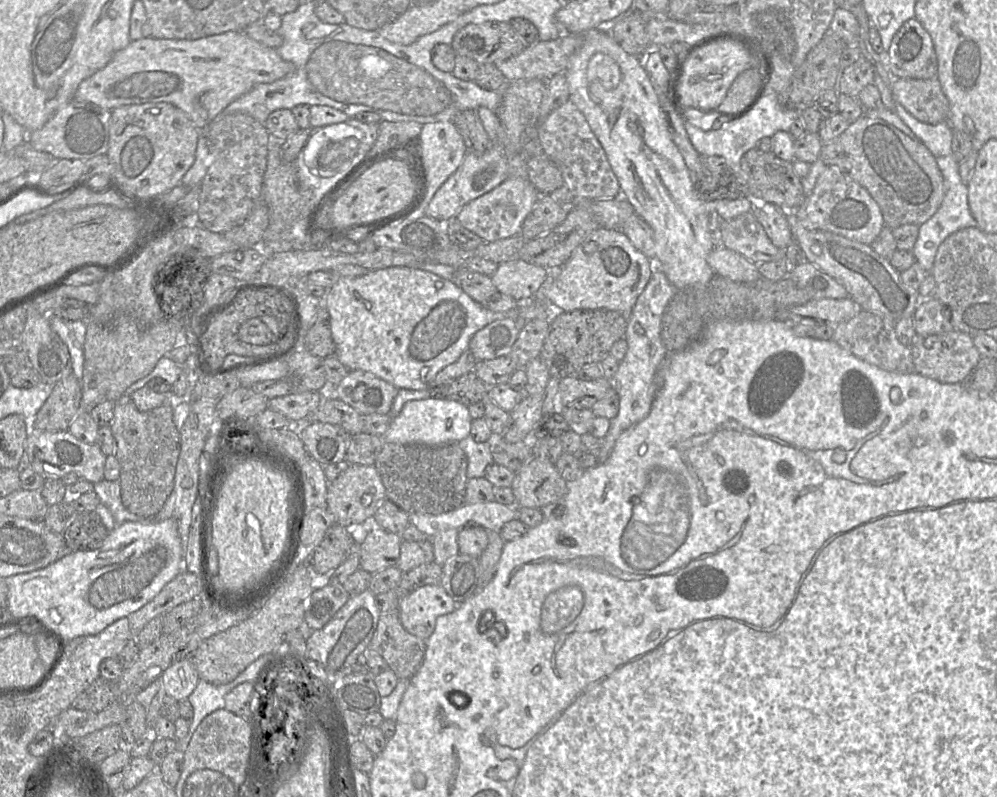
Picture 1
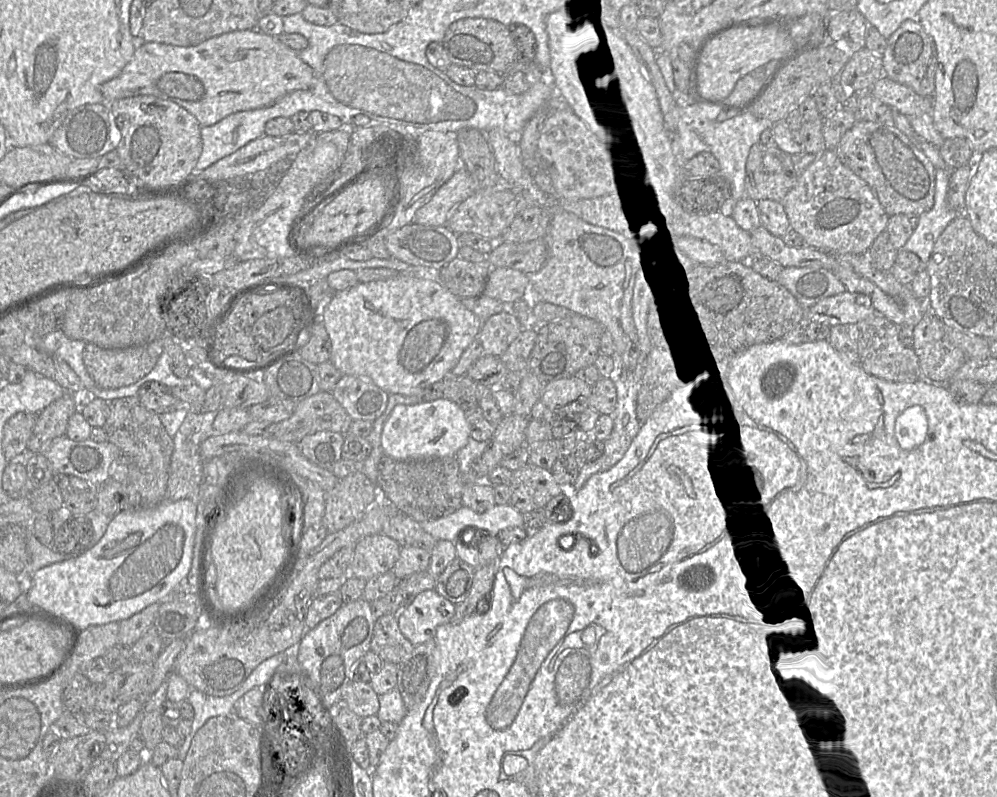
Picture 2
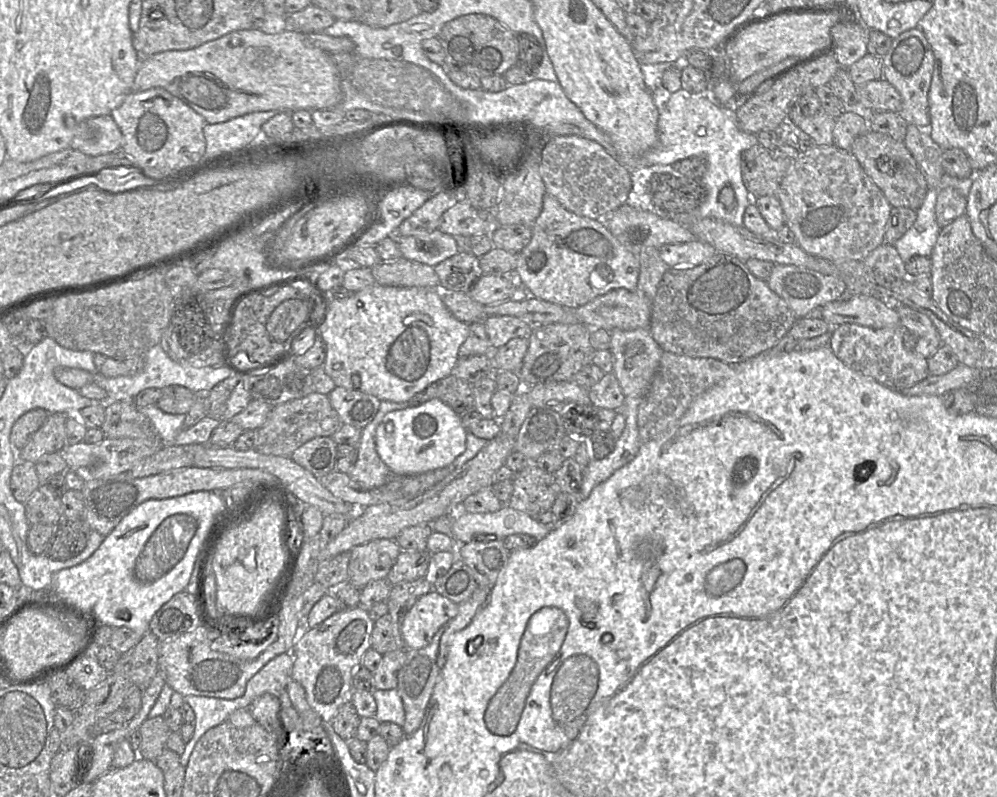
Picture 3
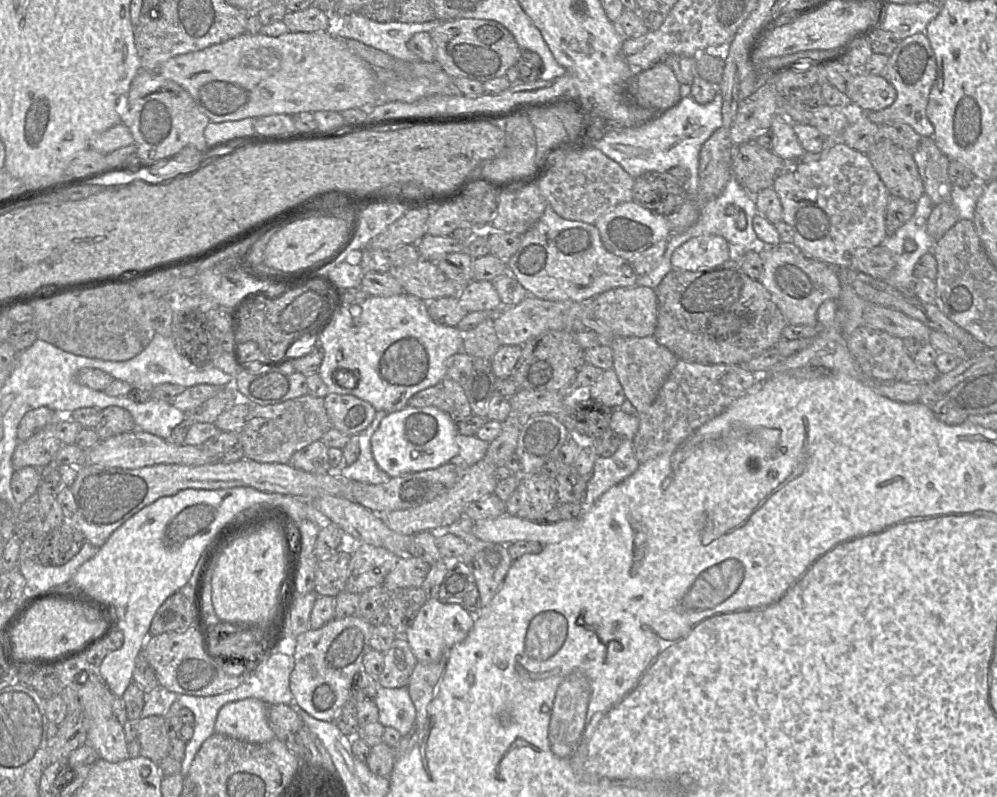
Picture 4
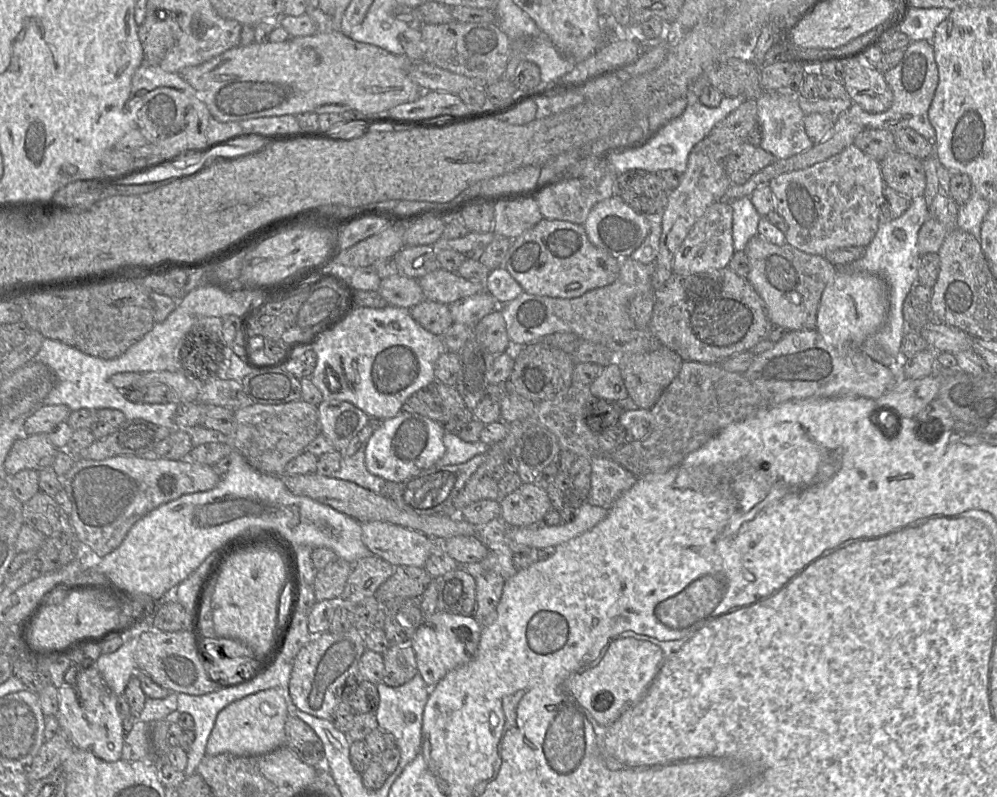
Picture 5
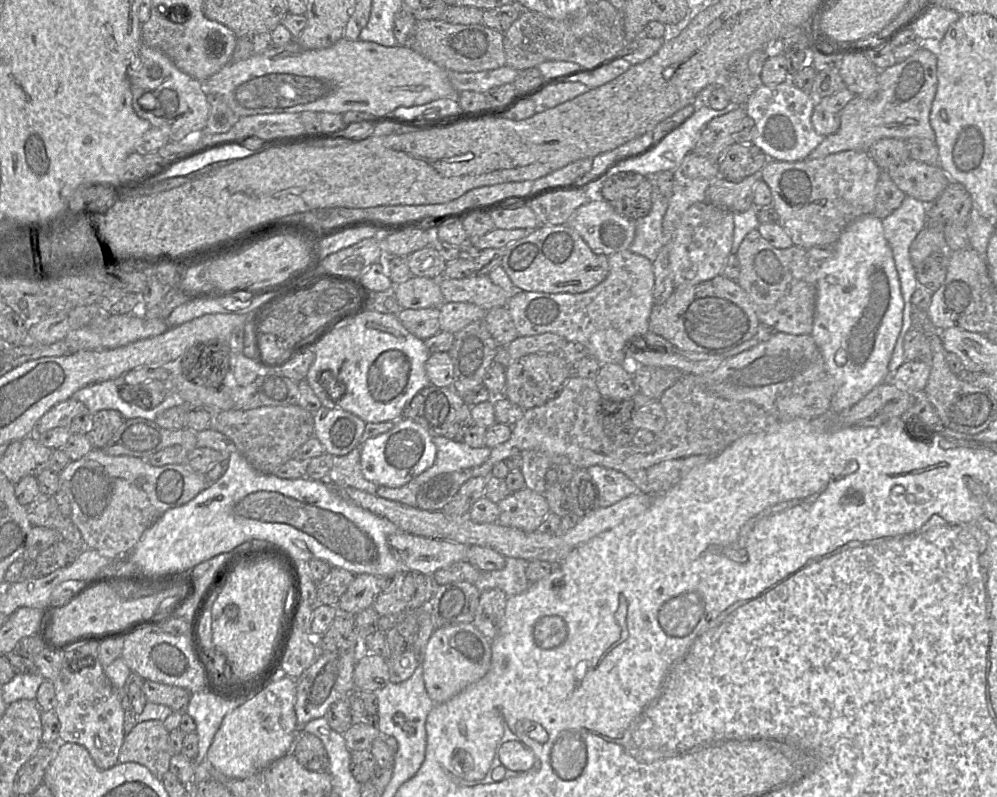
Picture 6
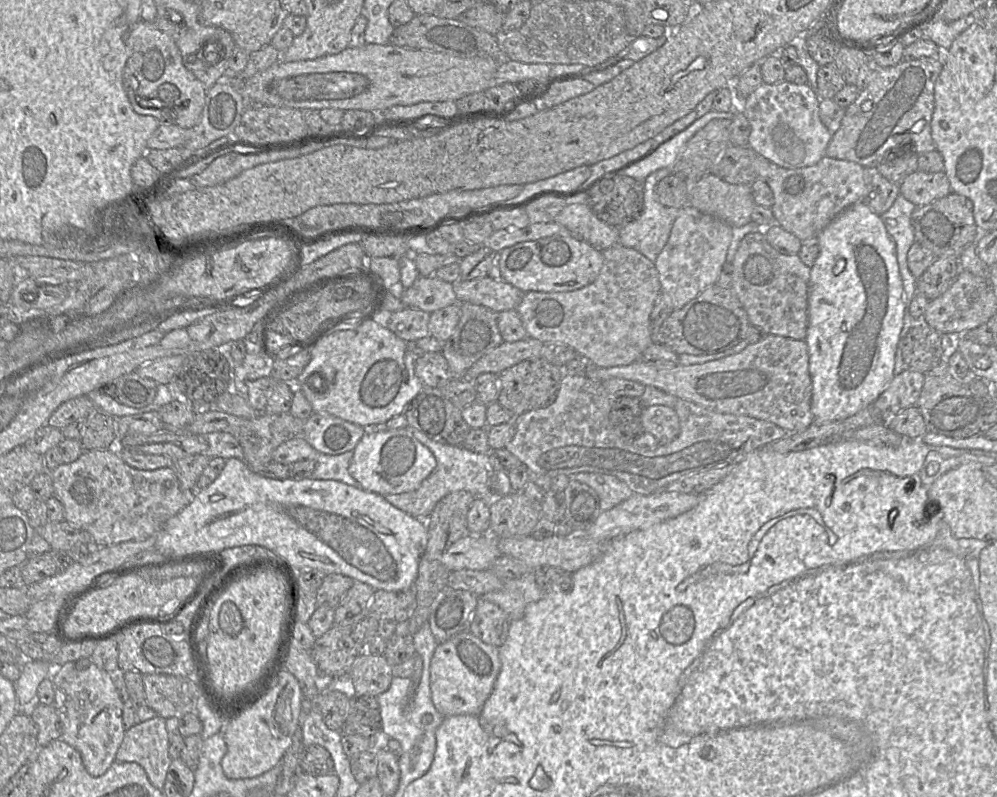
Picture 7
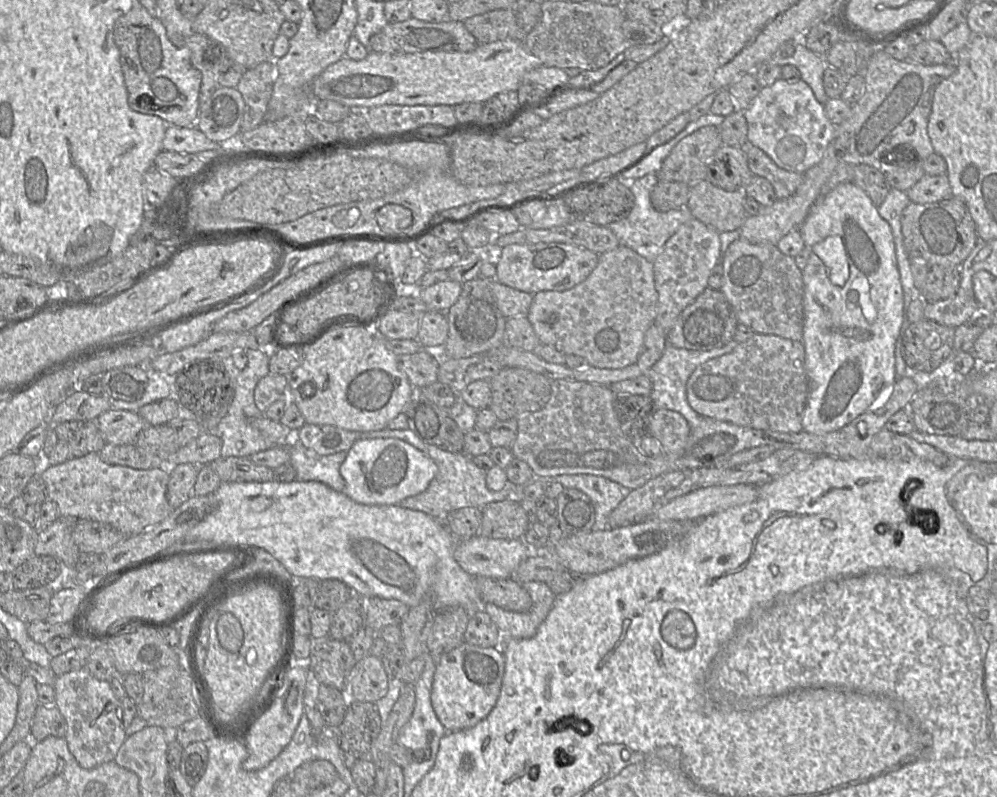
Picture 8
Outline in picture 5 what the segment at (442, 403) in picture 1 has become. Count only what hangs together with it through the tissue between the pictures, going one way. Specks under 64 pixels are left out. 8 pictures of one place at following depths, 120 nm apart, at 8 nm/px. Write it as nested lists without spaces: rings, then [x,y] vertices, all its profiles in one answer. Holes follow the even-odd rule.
[[[401,411],[395,417],[380,422],[367,441],[365,450],[365,465],[373,475],[388,482],[402,482],[432,467],[445,453],[445,431],[427,417]]]

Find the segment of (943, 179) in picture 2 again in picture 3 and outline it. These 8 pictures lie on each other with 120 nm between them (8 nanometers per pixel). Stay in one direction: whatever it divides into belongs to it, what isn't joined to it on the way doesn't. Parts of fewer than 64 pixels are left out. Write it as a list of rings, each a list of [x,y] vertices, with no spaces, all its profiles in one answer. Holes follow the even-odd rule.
[[[930,188],[923,204],[917,210],[917,219],[913,226],[898,239],[894,247],[904,263],[913,256],[931,257],[941,227],[936,220],[936,202],[938,188]]]

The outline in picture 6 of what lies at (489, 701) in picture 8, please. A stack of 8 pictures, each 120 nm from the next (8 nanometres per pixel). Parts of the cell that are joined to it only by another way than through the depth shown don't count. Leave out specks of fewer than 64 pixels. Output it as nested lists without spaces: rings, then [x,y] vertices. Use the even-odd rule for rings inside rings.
[[[461,623],[434,630],[425,648],[422,667],[425,689],[435,704],[451,699],[486,675],[491,665],[491,642],[473,623]]]

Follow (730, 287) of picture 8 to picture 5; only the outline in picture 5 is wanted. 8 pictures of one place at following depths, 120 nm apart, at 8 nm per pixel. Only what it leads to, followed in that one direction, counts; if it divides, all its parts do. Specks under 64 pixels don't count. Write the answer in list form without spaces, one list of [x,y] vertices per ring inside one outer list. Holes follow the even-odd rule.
[[[759,234],[748,241],[743,251],[750,267],[747,279],[765,302],[772,324],[792,331],[816,329],[822,293],[837,267],[824,256],[805,253],[788,243],[773,244]]]

